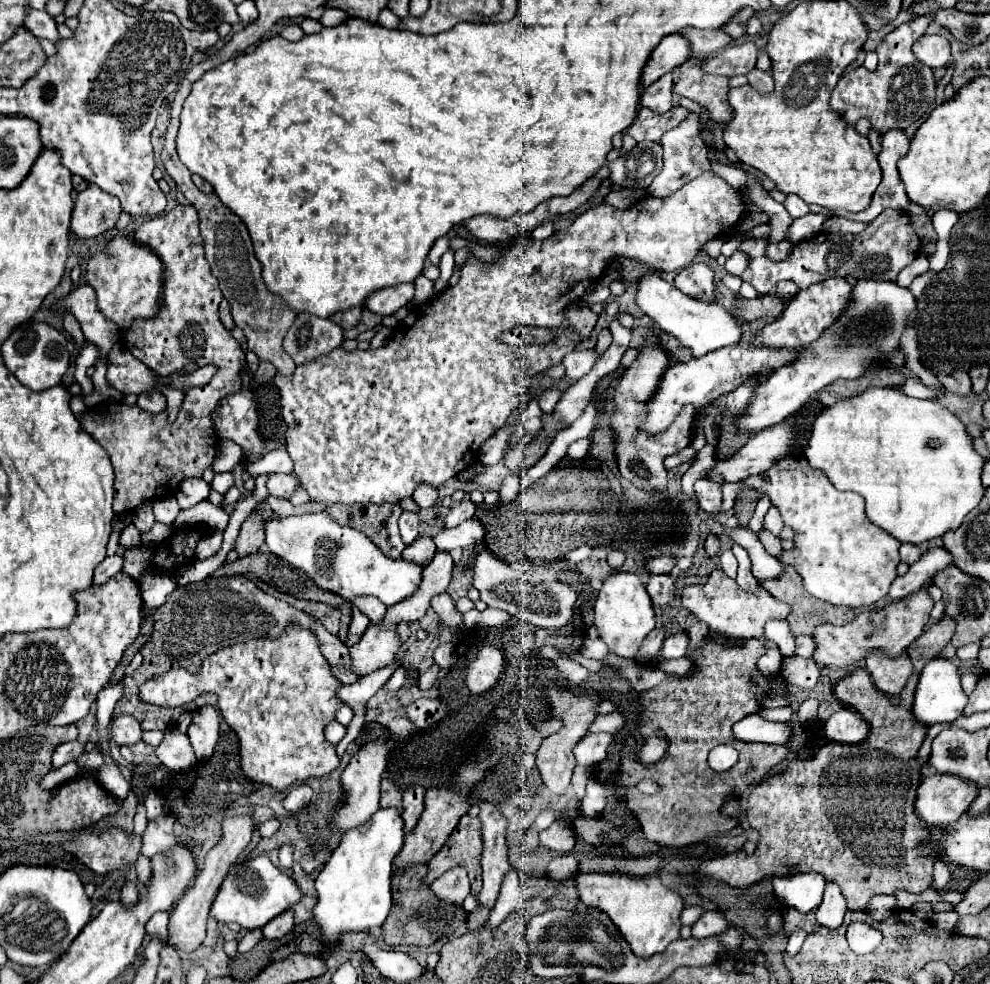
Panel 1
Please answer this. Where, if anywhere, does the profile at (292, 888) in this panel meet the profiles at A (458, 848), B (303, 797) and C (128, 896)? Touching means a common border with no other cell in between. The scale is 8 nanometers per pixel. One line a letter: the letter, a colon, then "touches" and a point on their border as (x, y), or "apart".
A: apart
B: apart
C: apart

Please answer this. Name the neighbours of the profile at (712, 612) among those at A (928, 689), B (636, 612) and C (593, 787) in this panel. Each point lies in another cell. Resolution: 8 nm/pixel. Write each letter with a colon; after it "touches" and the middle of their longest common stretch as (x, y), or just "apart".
A: apart
B: apart
C: apart

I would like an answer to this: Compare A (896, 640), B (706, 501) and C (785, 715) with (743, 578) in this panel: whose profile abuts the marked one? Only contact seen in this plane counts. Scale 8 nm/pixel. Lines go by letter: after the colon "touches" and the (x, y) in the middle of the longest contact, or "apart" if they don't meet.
A: apart
B: apart
C: apart

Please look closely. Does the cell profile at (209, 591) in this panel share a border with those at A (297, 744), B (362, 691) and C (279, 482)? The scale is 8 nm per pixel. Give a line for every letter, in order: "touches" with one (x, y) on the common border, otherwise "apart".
A: touches (231, 645)
B: touches (352, 682)
C: apart

